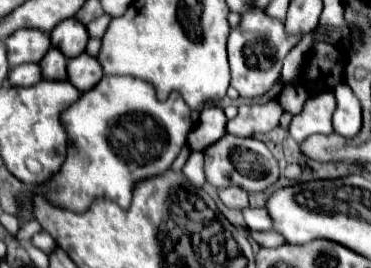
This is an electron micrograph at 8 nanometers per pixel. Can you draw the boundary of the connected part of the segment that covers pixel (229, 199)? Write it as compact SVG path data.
M227 187L219 191L219 199L229 207L229 209L237 209L243 211L245 207L249 207L249 197L245 191L241 191L241 187Z

